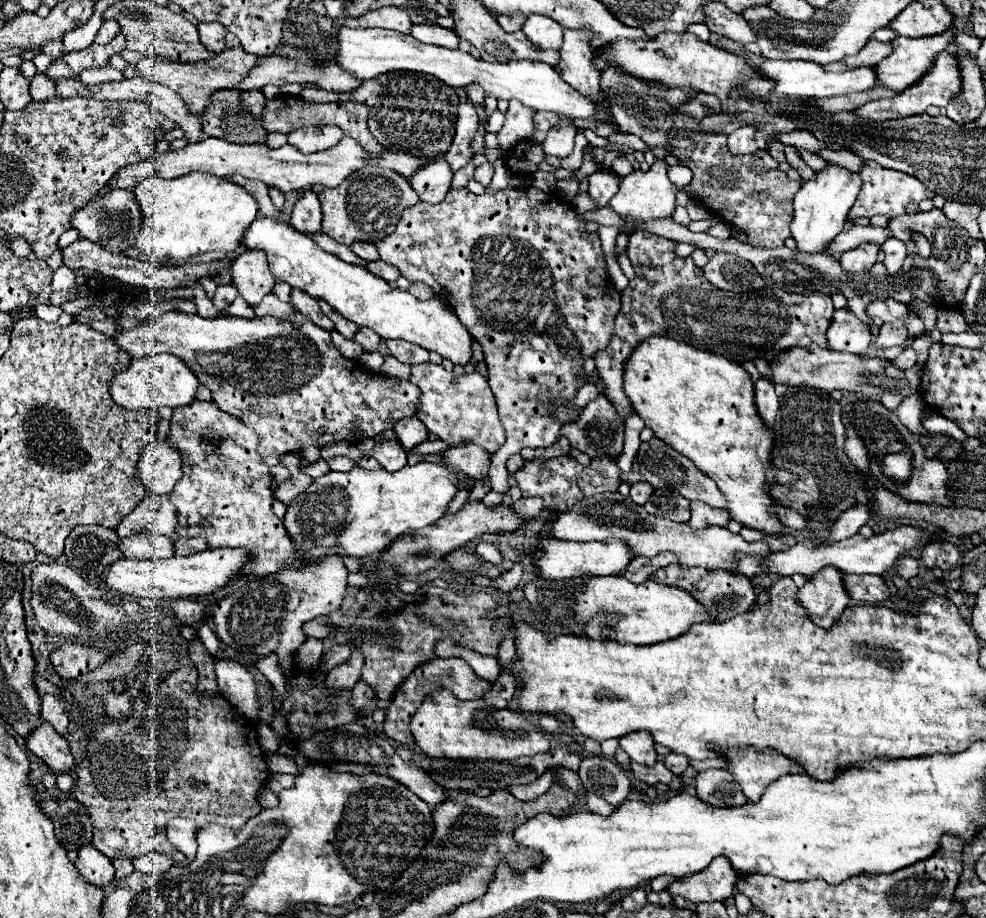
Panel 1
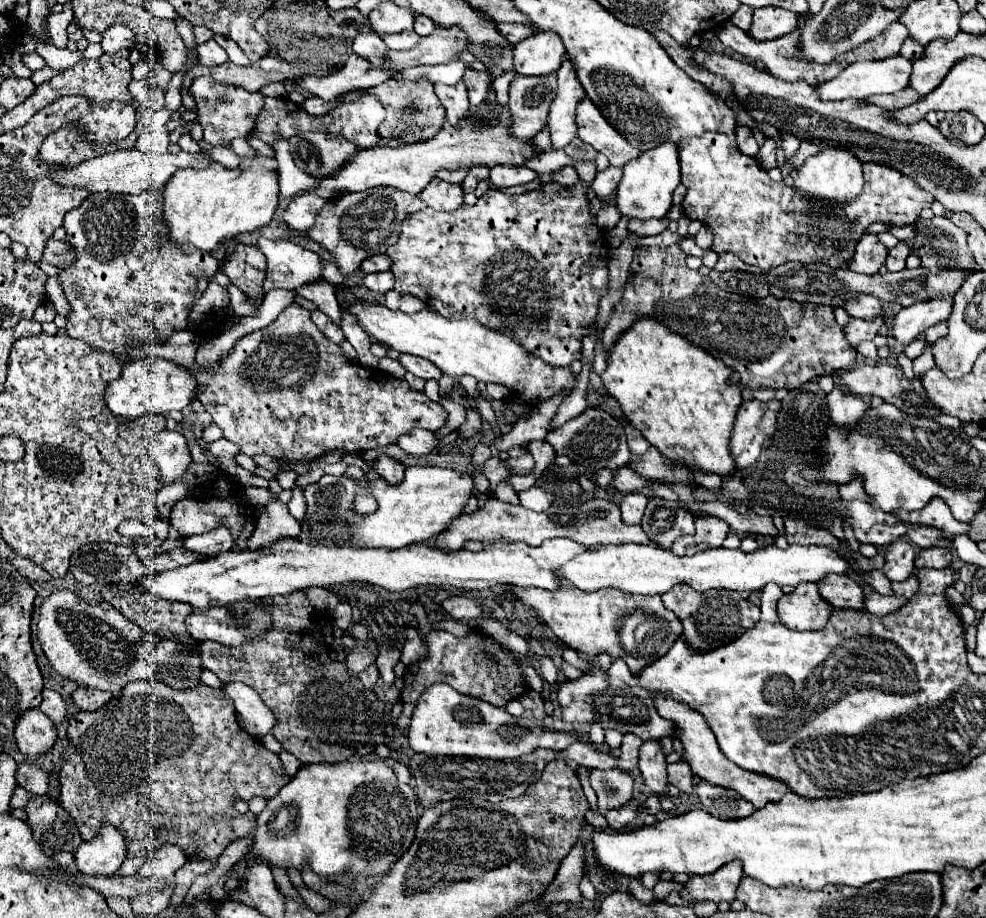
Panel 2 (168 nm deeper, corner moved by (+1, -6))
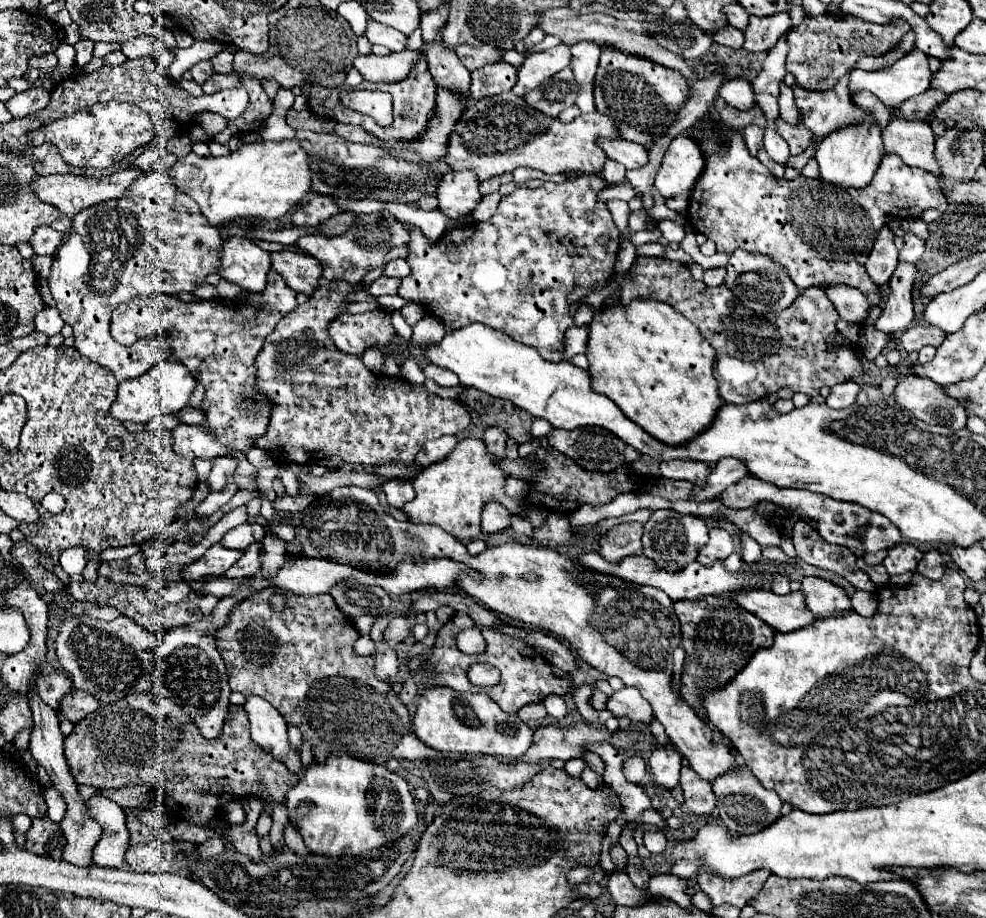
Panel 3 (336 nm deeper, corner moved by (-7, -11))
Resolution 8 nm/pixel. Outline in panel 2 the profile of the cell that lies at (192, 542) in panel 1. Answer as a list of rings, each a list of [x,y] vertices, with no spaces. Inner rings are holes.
[[[223,526],[223,528],[211,530],[207,534],[185,538],[185,548],[191,552],[207,554],[207,556],[217,556],[217,554],[229,552],[233,548],[233,538],[231,538],[231,532],[227,532],[227,526]]]

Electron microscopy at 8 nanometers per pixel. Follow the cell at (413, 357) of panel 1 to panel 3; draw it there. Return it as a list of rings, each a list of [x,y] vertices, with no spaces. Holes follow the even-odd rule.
[[[433,363],[425,365],[425,367],[423,367],[423,373],[425,373],[425,377],[433,379],[433,381],[435,381],[437,385],[441,385],[441,387],[453,387],[453,385],[459,385],[459,379],[457,379],[457,375],[455,375],[453,371],[435,367]]]

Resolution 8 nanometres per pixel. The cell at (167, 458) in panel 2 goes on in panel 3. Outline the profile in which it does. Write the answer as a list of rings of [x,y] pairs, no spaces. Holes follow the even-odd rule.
[[[271,269],[269,279],[267,279],[267,289],[263,291],[263,299],[267,299],[267,303],[263,303],[263,307],[251,307],[251,303],[247,303],[247,299],[243,299],[243,297],[239,297],[235,301],[215,299],[215,301],[201,301],[201,303],[183,303],[179,299],[169,299],[165,295],[151,295],[151,297],[137,297],[133,301],[127,301],[113,311],[111,335],[115,341],[119,341],[121,345],[131,345],[143,337],[151,337],[157,333],[169,333],[167,343],[171,345],[173,355],[177,355],[181,359],[181,363],[191,371],[191,375],[199,383],[205,385],[205,399],[201,403],[201,409],[207,415],[207,427],[213,429],[213,435],[201,427],[183,425],[183,423],[177,425],[171,431],[173,433],[173,451],[177,457],[195,461],[195,459],[215,459],[215,457],[227,455],[229,449],[245,453],[247,449],[253,447],[253,439],[263,435],[263,431],[267,429],[269,407],[267,407],[267,401],[257,393],[257,387],[255,387],[255,377],[257,377],[255,375],[257,373],[255,357],[261,351],[265,337],[275,329],[277,321],[297,307],[297,293],[291,291],[291,287],[285,283],[285,279],[277,271]]]

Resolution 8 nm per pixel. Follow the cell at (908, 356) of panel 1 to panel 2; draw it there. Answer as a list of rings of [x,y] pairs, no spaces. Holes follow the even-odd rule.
[[[919,338],[919,340],[915,340],[913,344],[907,344],[907,346],[905,346],[905,354],[907,354],[911,360],[915,360],[917,356],[921,356],[921,354],[925,352],[925,348],[927,348],[927,342]]]

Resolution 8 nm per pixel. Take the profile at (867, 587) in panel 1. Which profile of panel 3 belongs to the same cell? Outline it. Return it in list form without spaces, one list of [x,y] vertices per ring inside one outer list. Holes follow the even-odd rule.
[[[805,577],[803,579],[803,591],[807,595],[807,607],[817,617],[829,617],[829,615],[841,615],[851,611],[851,597],[847,591],[827,579],[821,577]]]

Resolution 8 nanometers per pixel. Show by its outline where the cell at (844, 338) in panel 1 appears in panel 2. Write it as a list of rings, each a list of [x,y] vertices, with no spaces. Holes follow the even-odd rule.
[[[875,318],[875,320],[849,320],[849,324],[845,328],[845,338],[855,348],[863,340],[873,340],[877,336],[877,330],[883,324],[885,324],[883,318]]]

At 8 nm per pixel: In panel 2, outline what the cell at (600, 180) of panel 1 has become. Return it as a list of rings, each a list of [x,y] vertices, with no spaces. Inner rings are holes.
[[[607,166],[605,170],[597,172],[595,180],[591,182],[591,188],[599,200],[607,200],[615,192],[615,188],[619,186],[619,180],[621,180],[621,168]]]

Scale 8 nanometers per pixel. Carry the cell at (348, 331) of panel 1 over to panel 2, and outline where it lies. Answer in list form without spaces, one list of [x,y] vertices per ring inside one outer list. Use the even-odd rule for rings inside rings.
[[[315,282],[311,286],[301,286],[297,290],[299,296],[315,302],[319,306],[321,312],[325,312],[335,324],[341,324],[341,312],[339,312],[339,304],[333,292],[333,286],[329,282]]]

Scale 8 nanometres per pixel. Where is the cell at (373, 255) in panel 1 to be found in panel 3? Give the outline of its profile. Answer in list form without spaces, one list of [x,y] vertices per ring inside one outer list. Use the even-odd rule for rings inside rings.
[[[391,259],[383,269],[385,277],[407,277],[409,273],[411,271],[409,271],[409,265],[405,259]]]

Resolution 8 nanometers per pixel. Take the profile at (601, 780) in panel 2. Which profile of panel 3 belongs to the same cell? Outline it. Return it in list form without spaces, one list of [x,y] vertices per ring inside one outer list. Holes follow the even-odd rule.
[[[629,757],[625,763],[623,763],[623,775],[627,777],[627,781],[631,783],[641,783],[641,779],[647,775],[647,765],[641,757]]]

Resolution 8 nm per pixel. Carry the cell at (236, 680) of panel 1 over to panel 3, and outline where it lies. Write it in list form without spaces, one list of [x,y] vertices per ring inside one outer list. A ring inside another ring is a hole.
[[[247,697],[247,703],[243,705],[251,723],[251,737],[253,741],[267,749],[277,759],[283,759],[291,771],[301,771],[299,753],[291,751],[289,739],[287,739],[287,721],[283,715],[263,697]]]

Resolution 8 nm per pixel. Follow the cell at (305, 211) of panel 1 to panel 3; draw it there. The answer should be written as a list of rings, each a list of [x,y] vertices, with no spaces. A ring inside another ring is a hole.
[[[317,195],[313,197],[307,205],[297,207],[297,211],[293,213],[293,225],[297,227],[317,227],[319,223],[327,221],[329,217],[337,215],[341,209],[339,205],[327,197],[327,195]]]

